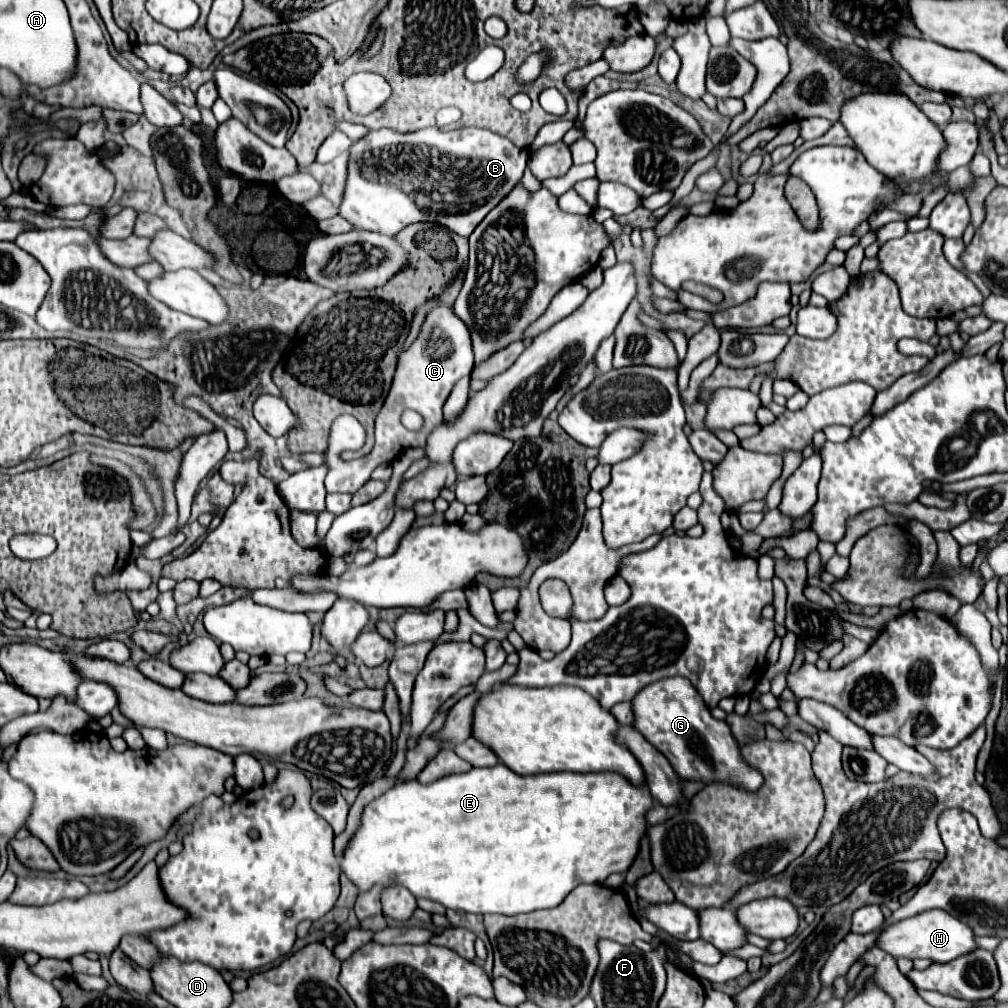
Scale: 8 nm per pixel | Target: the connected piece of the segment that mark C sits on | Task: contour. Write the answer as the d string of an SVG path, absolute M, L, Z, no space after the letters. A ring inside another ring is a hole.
M432 307L428 311L428 317L426 317L420 337L404 353L400 353L398 369L396 369L396 375L392 381L392 391L388 393L388 399L384 401L384 407L380 409L380 415L376 417L374 449L368 455L354 459L354 461L342 461L340 453L328 451L330 471L326 477L326 485L330 483L332 491L356 493L370 479L370 473L378 465L392 463L396 459L396 455L404 449L424 447L428 435L442 423L442 407L444 407L450 391L462 377L470 375L472 365L474 365L472 343L470 343L470 335L468 335L468 329L464 327L464 323L460 323L460 319L456 319L456 315L452 315L452 309ZM404 409L414 409L414 411L422 413L422 417L424 417L422 431L412 433L400 423L400 415Z

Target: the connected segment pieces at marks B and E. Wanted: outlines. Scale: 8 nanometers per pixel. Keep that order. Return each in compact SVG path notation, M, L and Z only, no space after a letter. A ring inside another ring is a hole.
M428 127L412 133L400 133L394 129L370 131L364 139L350 147L350 169L344 201L340 205L342 217L346 217L356 229L378 231L384 235L398 235L406 225L414 223L438 223L446 229L470 237L478 223L500 203L504 195L522 179L528 163L528 151L518 149L508 139L488 129L456 129L440 131Z
M498 763L494 767L484 769L470 769L468 773L454 773L440 777L432 783L420 783L418 779L400 781L390 791L374 799L364 807L360 827L348 841L340 871L364 893L370 891L374 885L380 885L382 889L402 885L406 887L416 899L430 899L436 903L442 903L446 909L454 911L466 911L466 913L498 913L498 915L520 915L530 913L538 909L550 909L564 901L564 897L578 887L580 883L604 883L604 879L612 873L624 873L632 865L640 837L644 835L644 811L652 807L650 791L644 787L630 785L622 775L616 773L542 773L532 777L520 777L512 769L508 769L504 763Z

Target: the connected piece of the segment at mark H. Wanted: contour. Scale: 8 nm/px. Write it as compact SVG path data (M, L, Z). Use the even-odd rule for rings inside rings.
M932 909L932 911L924 911L924 913L916 915L914 919L904 919L900 923L888 927L880 935L878 947L888 951L892 957L908 957L908 959L926 957L936 963L948 963L948 961L954 961L962 955L976 951L978 943L974 941L972 927L968 927L960 919L952 917L948 911Z

